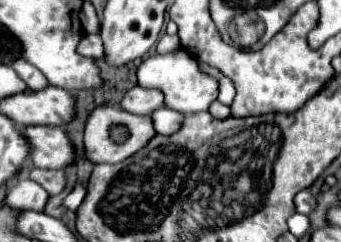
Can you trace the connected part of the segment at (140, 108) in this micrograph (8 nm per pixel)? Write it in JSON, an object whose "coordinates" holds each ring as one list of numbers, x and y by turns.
{"coordinates":[[134,86,132,90,128,90,122,100,122,108,132,114,152,114,162,106,164,106,162,92,142,86]]}

